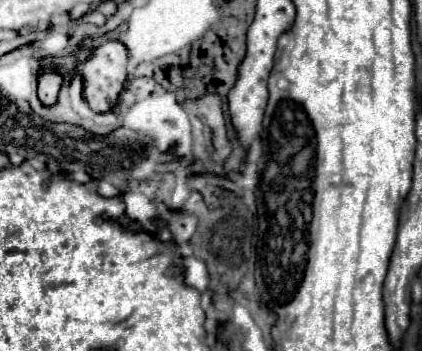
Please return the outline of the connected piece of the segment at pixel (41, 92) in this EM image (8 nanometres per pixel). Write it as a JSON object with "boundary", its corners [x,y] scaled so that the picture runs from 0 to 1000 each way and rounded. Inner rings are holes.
{"boundary":[[[95,185],[95,214],[90,214],[90,282],[104,305],[118,305],[137,288],[137,265],[156,231],[152,202],[137,191],[114,191]]]}

